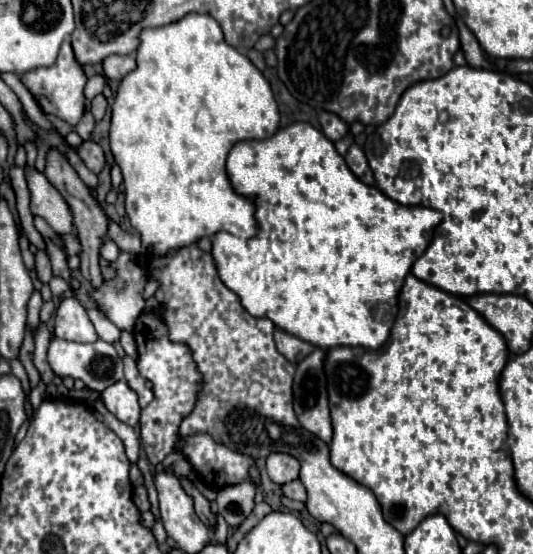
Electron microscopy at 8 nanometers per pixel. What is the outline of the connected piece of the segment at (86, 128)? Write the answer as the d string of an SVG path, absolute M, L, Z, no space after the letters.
M86 113L86 115L80 119L79 123L74 128L84 141L89 140L88 137L90 137L92 129L94 129L94 117L92 117L90 113Z

